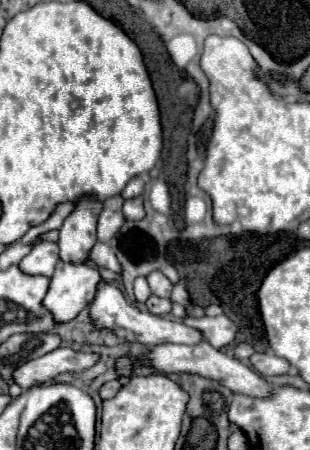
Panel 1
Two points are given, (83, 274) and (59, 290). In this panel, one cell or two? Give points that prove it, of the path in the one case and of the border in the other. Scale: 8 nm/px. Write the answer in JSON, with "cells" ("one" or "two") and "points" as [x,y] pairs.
{"cells":"one","points":[[68,280]]}

